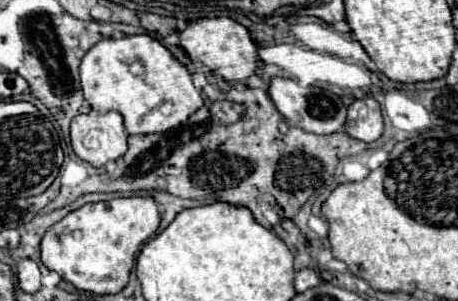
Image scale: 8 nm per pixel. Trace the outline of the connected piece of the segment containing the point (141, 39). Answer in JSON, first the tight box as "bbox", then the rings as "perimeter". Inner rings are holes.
{"bbox":[80,34,202,134],"perimeter":[[[148,34],[102,40],[92,46],[80,64],[82,91],[92,110],[116,110],[124,118],[128,134],[158,134],[188,120],[202,106],[202,96],[192,84],[188,68],[168,48]]]}

